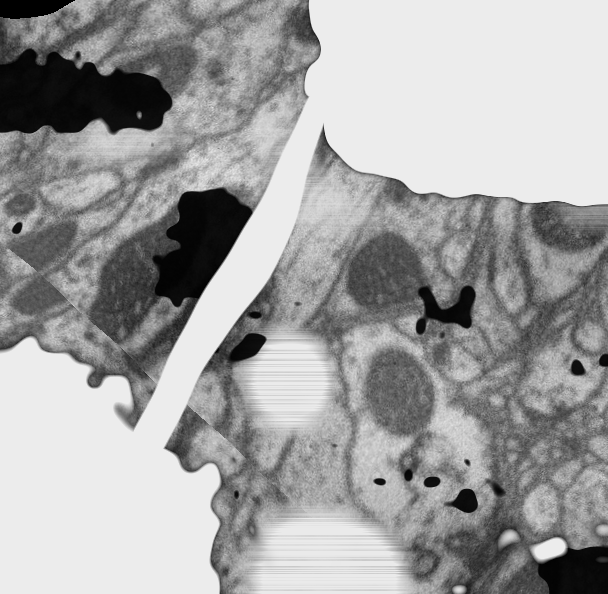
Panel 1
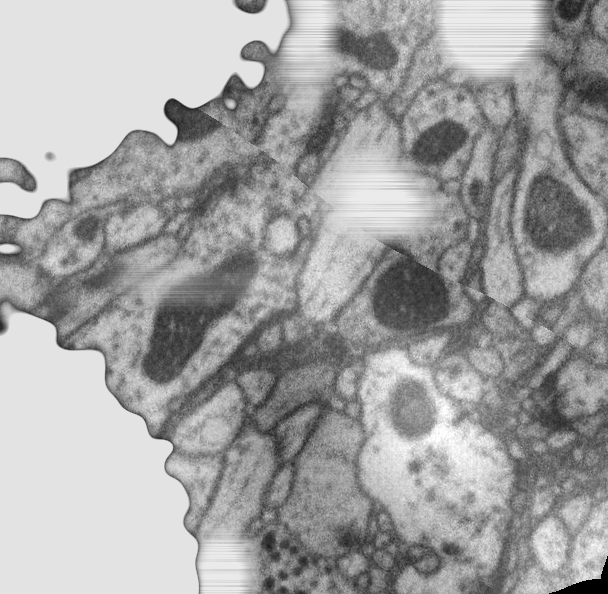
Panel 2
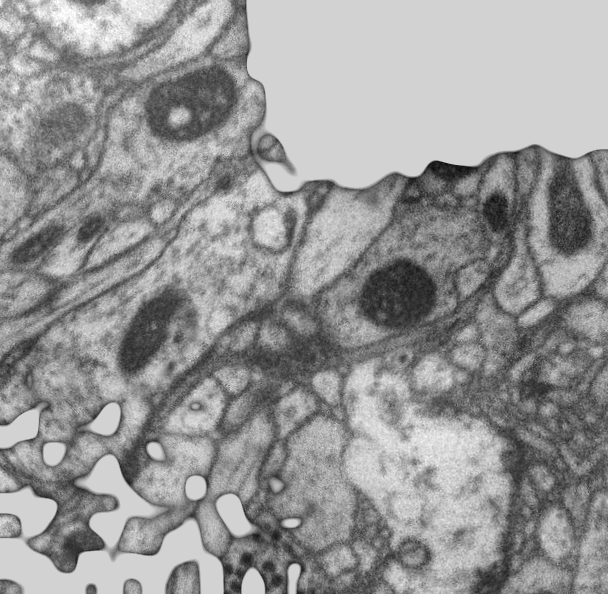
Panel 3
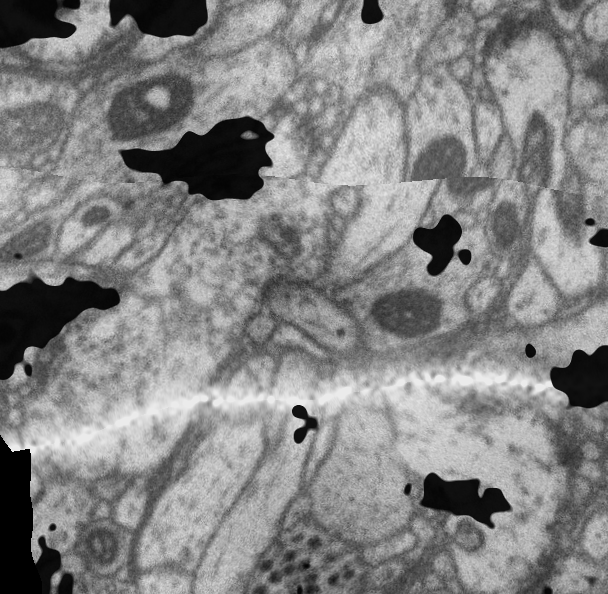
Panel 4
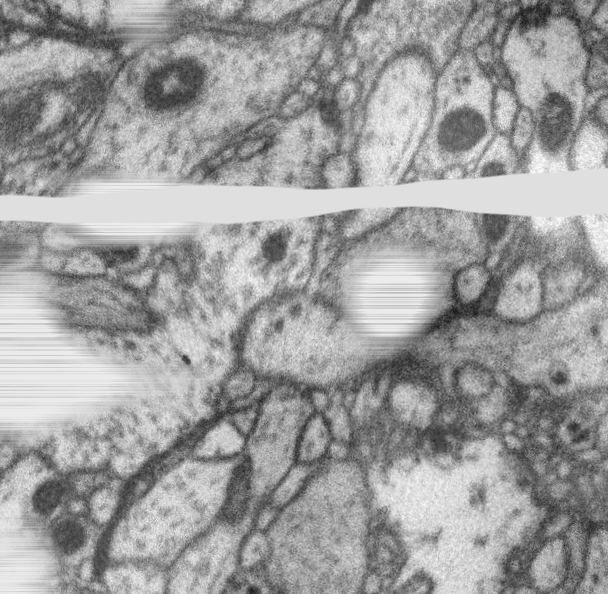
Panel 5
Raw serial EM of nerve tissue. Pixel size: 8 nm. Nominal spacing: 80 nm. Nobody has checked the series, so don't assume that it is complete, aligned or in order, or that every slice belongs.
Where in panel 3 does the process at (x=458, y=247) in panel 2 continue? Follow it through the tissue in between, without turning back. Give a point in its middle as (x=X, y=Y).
(x=471, y=277)

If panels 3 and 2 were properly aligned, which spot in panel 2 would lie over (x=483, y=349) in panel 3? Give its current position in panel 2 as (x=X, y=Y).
(x=504, y=363)

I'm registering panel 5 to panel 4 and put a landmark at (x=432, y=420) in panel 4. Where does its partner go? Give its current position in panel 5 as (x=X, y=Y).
(x=391, y=457)

